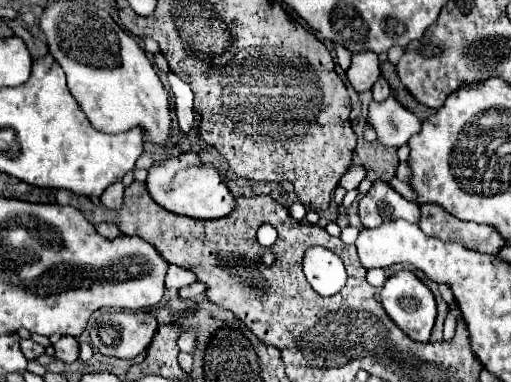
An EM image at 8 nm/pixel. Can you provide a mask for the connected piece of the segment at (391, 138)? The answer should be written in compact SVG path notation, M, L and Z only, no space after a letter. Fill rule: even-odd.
M394 96L384 102L370 102L368 122L374 126L378 140L384 146L402 146L406 144L418 130L420 120L416 114L406 110Z

